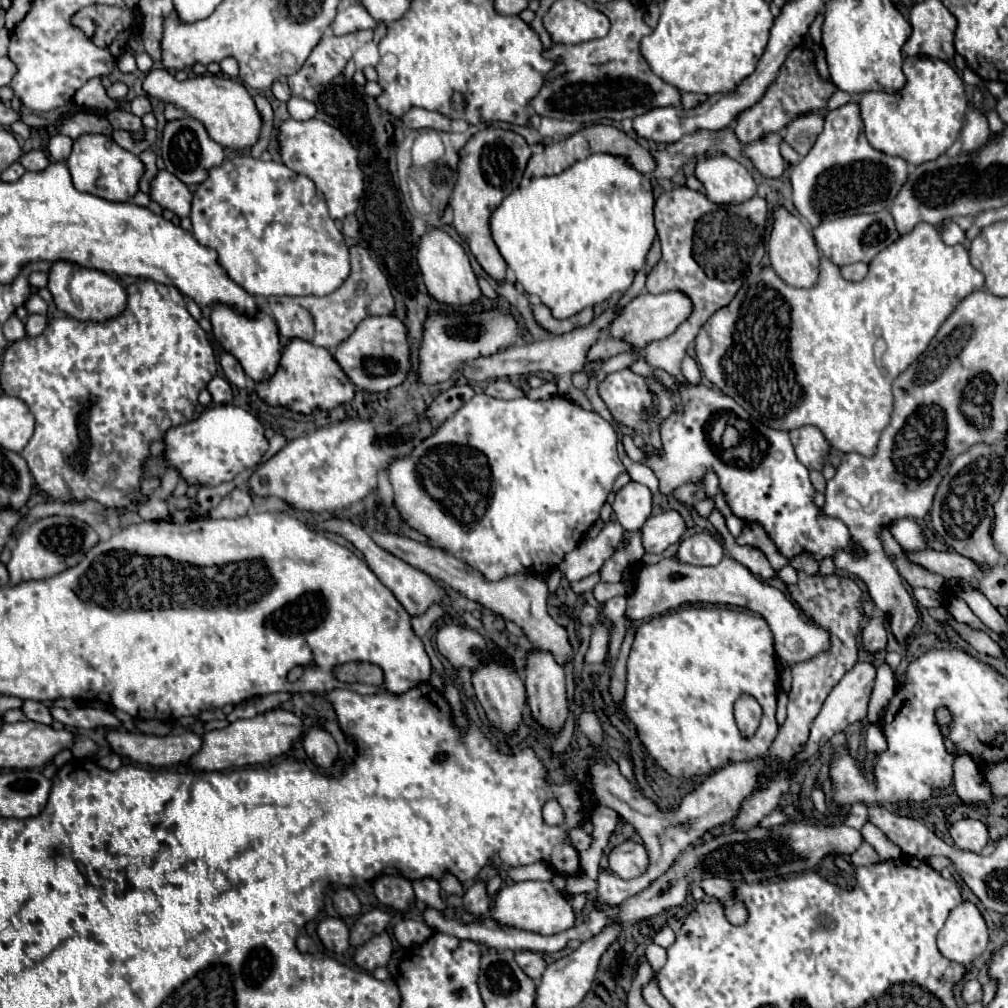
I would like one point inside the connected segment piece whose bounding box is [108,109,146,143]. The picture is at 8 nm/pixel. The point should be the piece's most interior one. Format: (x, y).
(119, 119)

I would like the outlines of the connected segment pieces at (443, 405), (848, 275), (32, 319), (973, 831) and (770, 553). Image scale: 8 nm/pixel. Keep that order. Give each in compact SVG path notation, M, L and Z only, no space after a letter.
M460 385L460 387L450 387L448 391L440 393L440 397L432 403L432 407L424 413L424 417L430 417L434 421L444 423L454 411L458 411L466 401L470 399L470 387Z
M860 263L842 267L842 275L844 275L844 279L848 279L848 281L862 281L862 279L866 277L866 273L860 273Z
M28 315L26 321L26 335L28 337L38 337L46 329L46 317L44 315Z
M962 819L956 821L950 827L950 835L956 843L956 847L972 853L980 853L982 847L988 843L988 829L984 823L974 819Z
M746 523L742 527L742 533L736 537L736 541L738 541L738 545L754 545L754 547L758 547L768 557L768 561L770 561L770 565L774 569L780 569L780 567L788 565L788 559L778 553L778 549L774 547L770 537L766 535L766 531L758 523Z

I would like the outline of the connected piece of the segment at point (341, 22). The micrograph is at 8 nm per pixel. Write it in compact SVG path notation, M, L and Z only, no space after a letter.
M348 5L338 11L334 23L332 23L332 33L334 35L348 35L354 31L362 29L376 29L376 21L366 13L362 5Z

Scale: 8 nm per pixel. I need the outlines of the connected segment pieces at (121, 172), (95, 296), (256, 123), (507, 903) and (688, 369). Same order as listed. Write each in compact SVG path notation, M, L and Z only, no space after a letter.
M80 135L72 145L66 165L78 191L92 193L106 201L130 201L138 191L138 181L144 173L142 161L106 135Z
M58 261L52 265L48 275L48 289L54 295L54 303L60 311L68 313L78 321L94 321L94 323L104 323L108 319L118 317L126 309L128 299L126 289L110 275L98 269L86 269L66 261Z
M152 69L146 75L142 89L146 91L146 95L162 103L172 103L174 107L186 111L186 115L198 119L206 127L208 135L222 147L246 149L252 147L260 137L262 119L256 111L254 99L246 91L246 87L238 81L224 79L218 75L200 75L200 77L190 77L186 81L178 81L166 69Z
M554 875L552 881L522 881L522 883L510 883L504 889L498 891L494 899L494 907L490 911L490 919L494 919L500 925L516 927L522 931L532 931L540 935L556 935L570 927L574 927L574 911L570 907L568 897L562 893L566 887L566 877Z
M684 357L684 361L682 361L682 373L684 373L684 377L686 377L686 381L690 383L690 385L698 385L700 383L700 377L702 377L702 373L700 373L700 369L698 369L698 363L692 359L692 357Z

